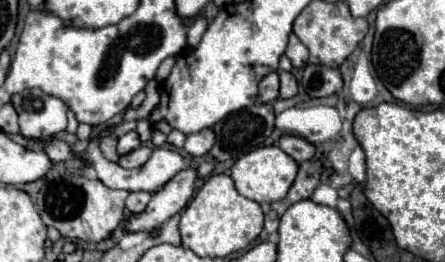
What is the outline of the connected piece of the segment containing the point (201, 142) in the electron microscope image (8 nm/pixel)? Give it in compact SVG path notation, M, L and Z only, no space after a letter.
M205 129L205 131L189 135L183 149L193 157L201 157L201 155L207 155L211 151L213 143L215 143L215 133L211 129Z

